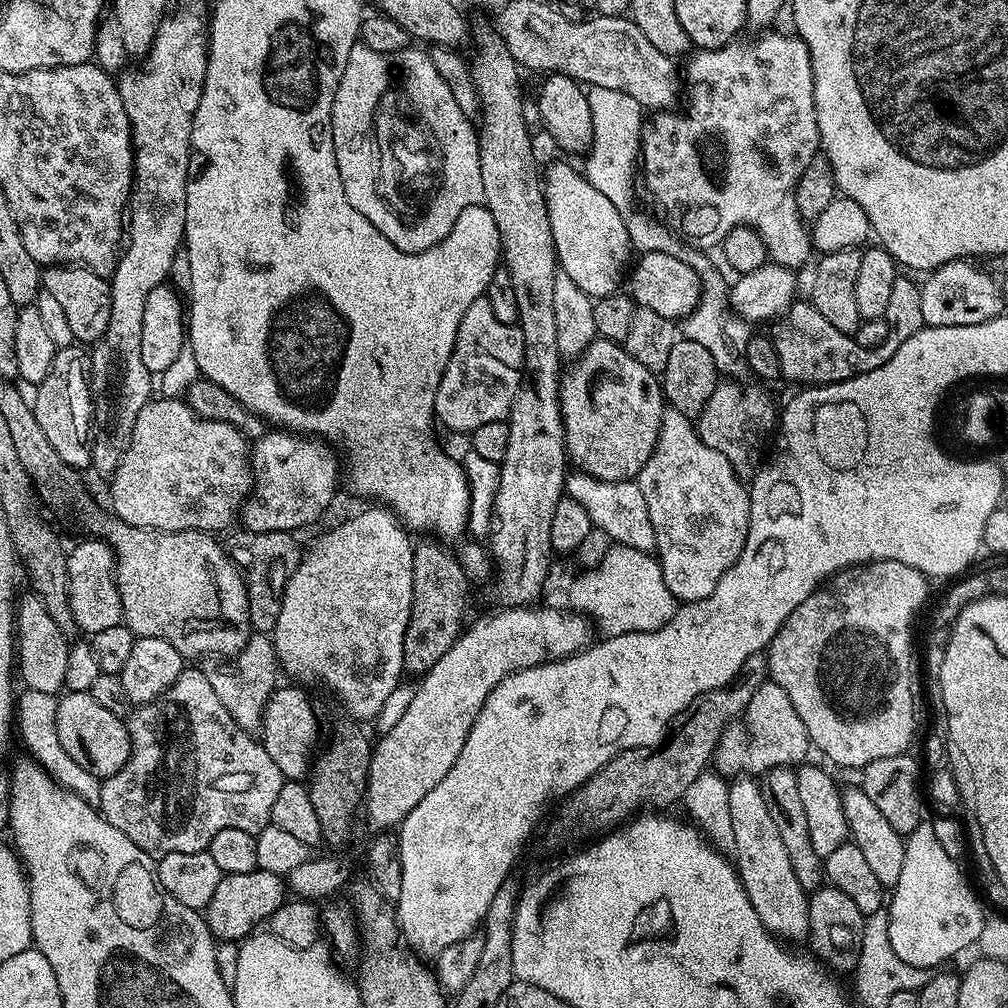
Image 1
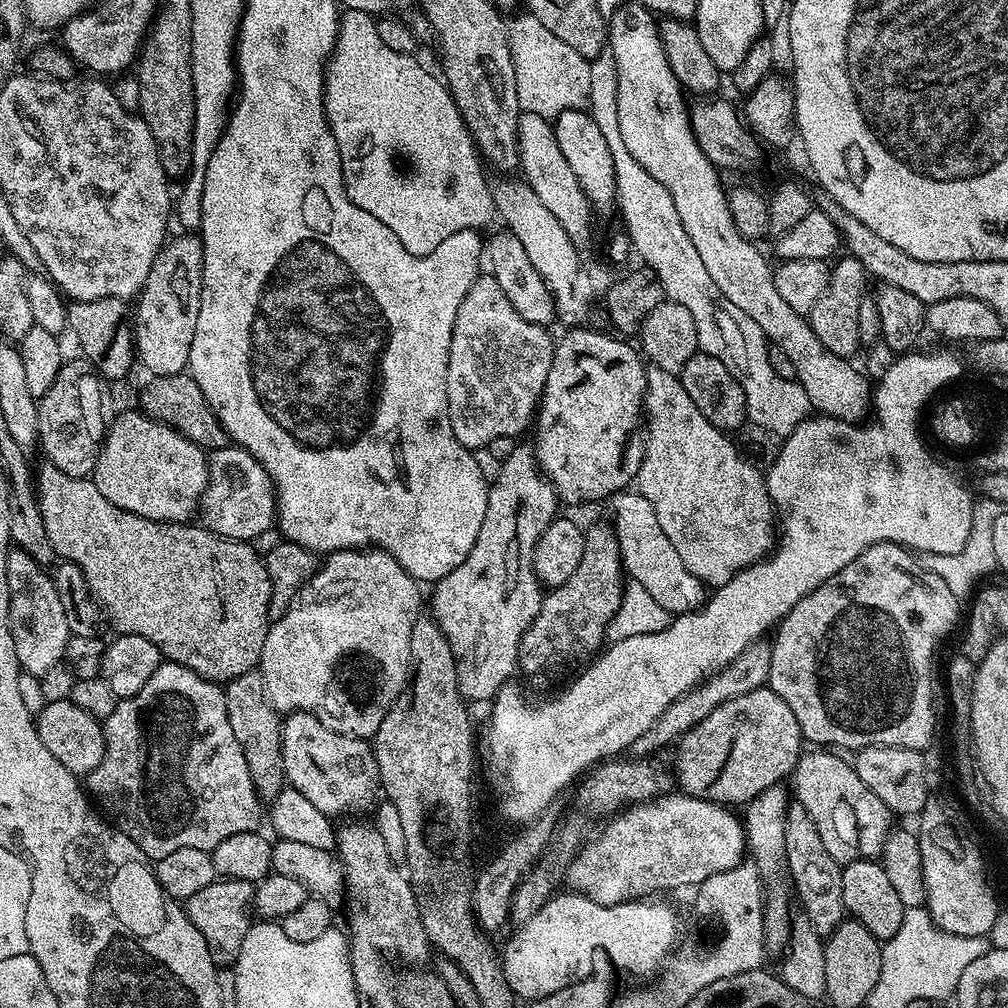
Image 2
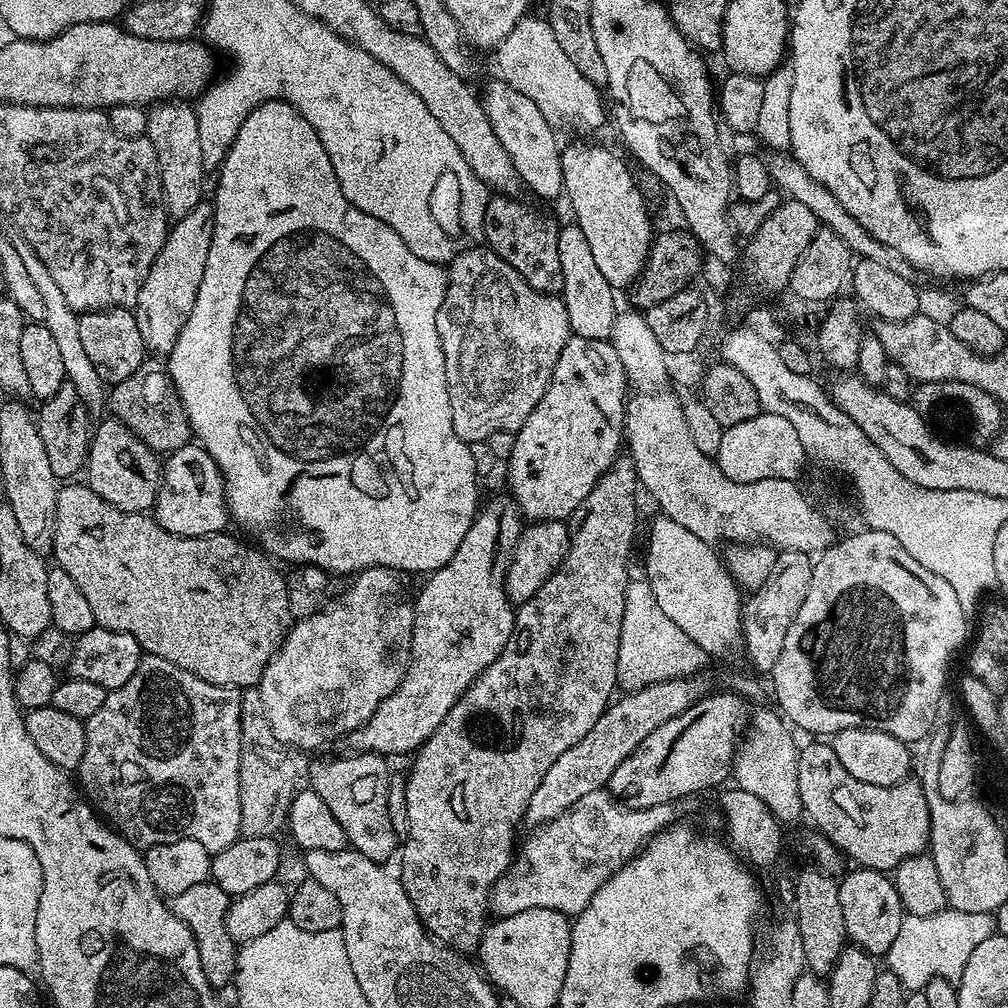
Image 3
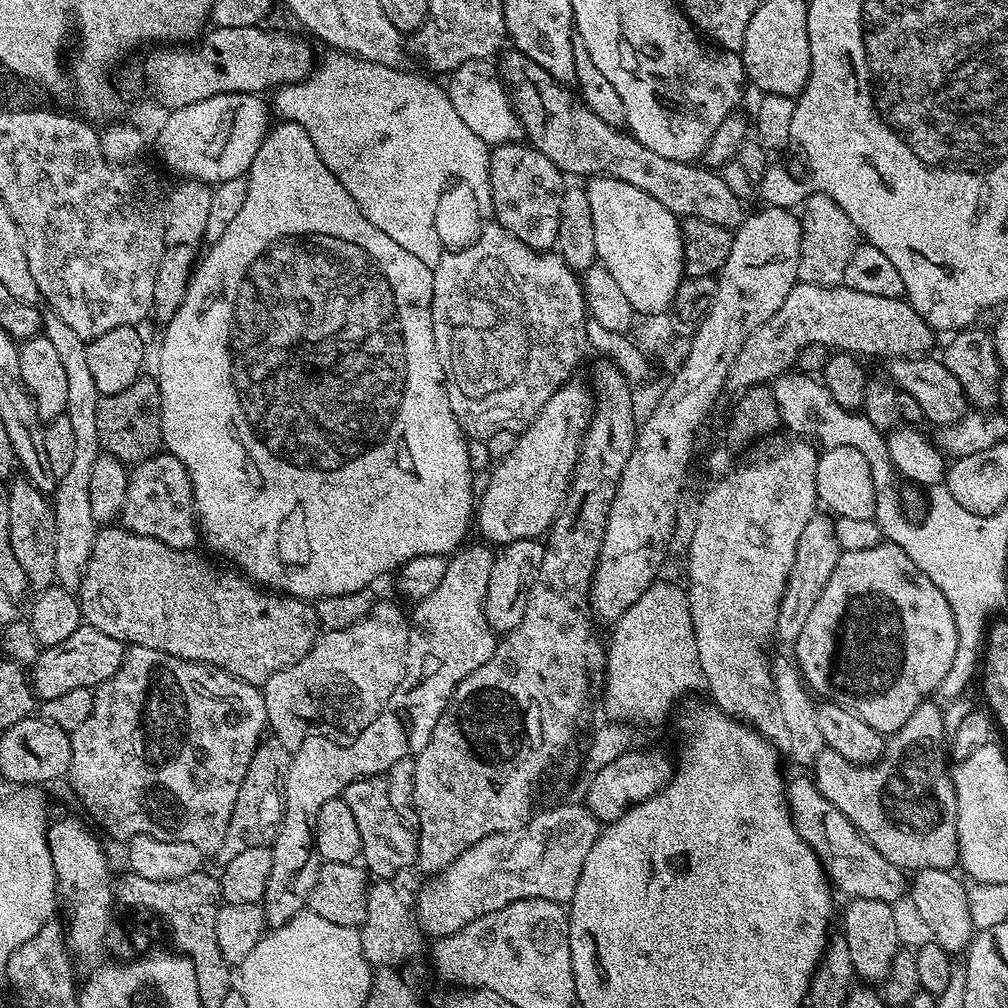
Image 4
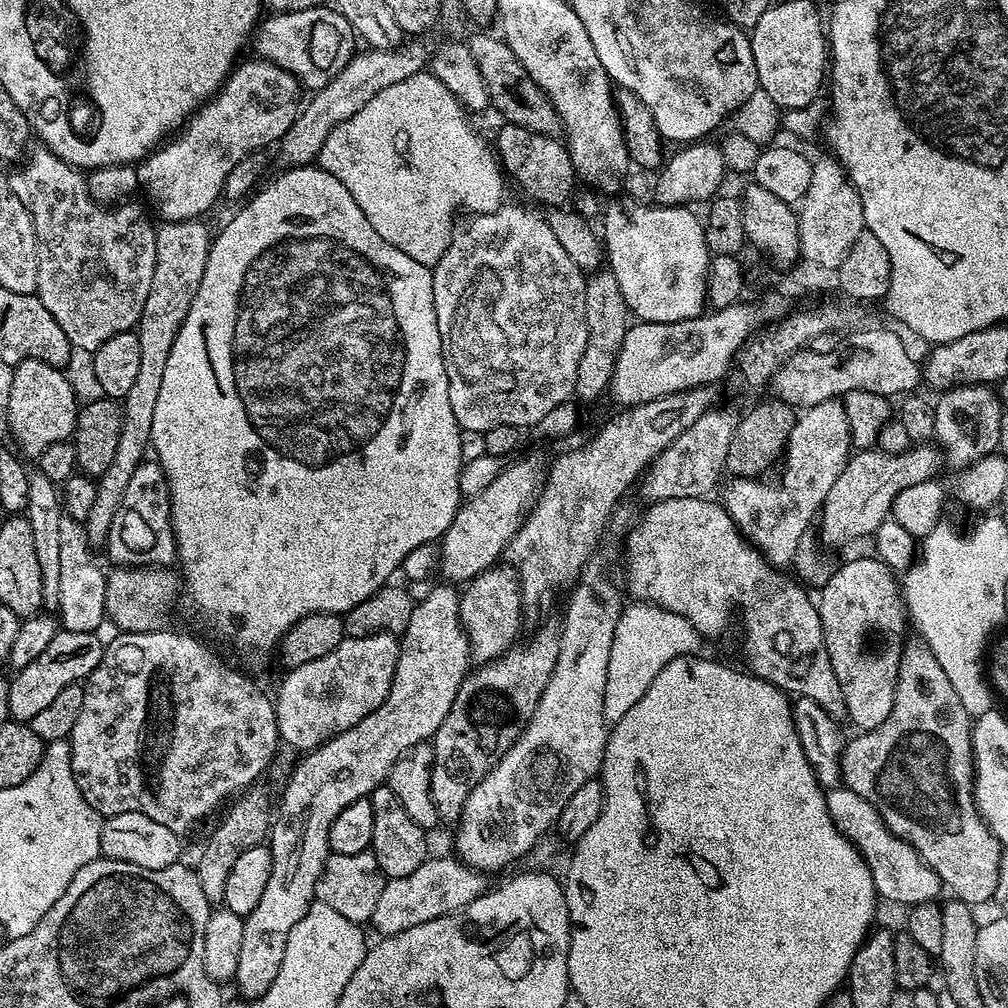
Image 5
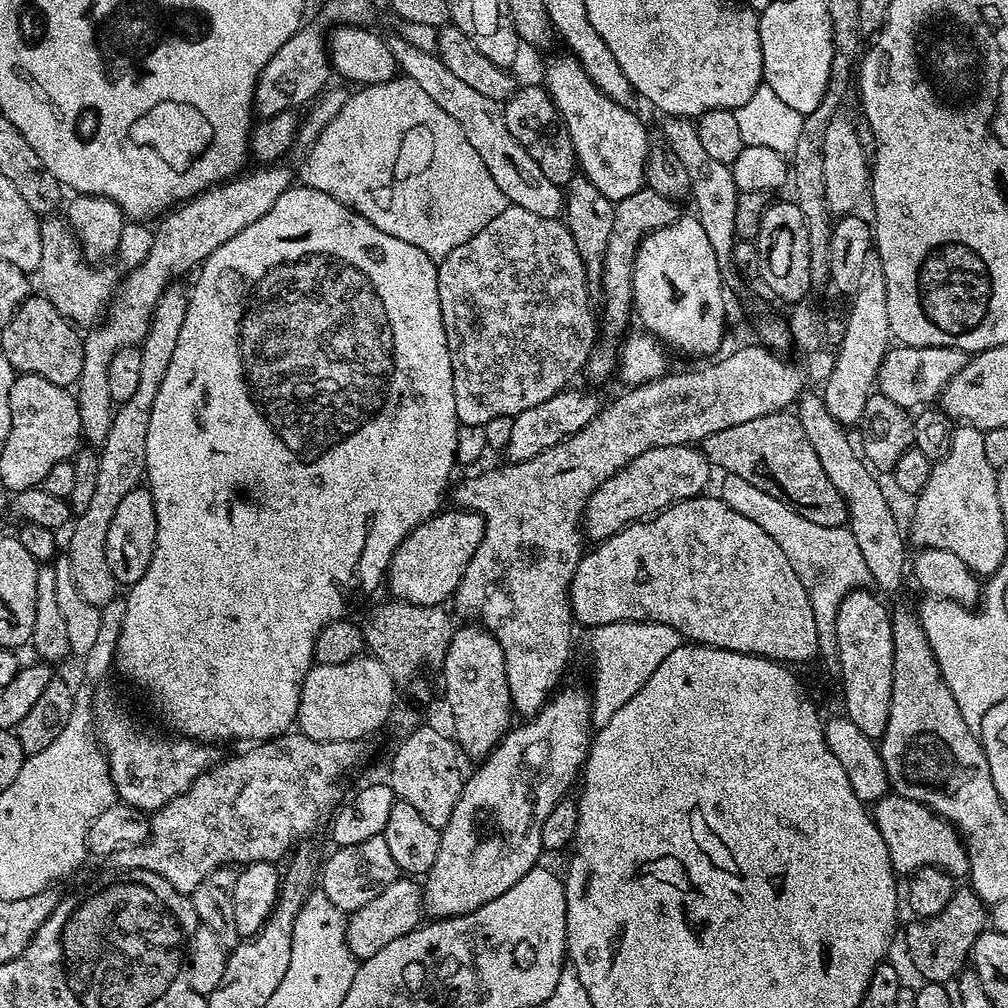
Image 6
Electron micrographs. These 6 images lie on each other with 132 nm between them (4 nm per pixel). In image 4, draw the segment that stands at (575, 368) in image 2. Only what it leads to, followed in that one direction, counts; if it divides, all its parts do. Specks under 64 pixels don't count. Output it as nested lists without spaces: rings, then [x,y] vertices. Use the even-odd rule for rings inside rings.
[[[579,378],[569,380],[557,392],[550,394],[546,406],[542,406],[531,424],[517,435],[514,451],[491,469],[485,492],[479,496],[474,508],[475,527],[480,527],[481,534],[485,536],[481,537],[489,545],[503,546],[519,540],[535,540],[552,527],[572,484],[576,460],[580,456],[580,442],[592,417],[593,403],[591,387],[585,381],[583,384]]]

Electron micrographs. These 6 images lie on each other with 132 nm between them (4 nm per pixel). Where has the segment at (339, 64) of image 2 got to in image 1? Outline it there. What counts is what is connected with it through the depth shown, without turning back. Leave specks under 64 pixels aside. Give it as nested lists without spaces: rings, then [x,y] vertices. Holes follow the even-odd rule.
[[[355,44],[350,50],[346,70],[342,70],[342,82],[338,82],[332,107],[332,133],[342,190],[346,190],[350,206],[354,206],[358,214],[378,226],[378,230],[394,242],[397,253],[430,250],[450,234],[454,222],[458,222],[458,214],[462,214],[466,206],[474,206],[484,199],[477,125],[469,116],[462,114],[458,102],[454,102],[450,86],[446,86],[442,74],[438,74],[431,55],[423,50],[420,46],[409,46],[399,53],[400,72],[404,75],[403,95],[406,100],[416,100],[416,104],[420,104],[420,112],[428,112],[428,120],[432,120],[432,128],[436,128],[436,136],[440,136],[440,144],[444,144],[444,160],[448,160],[447,180],[452,180],[452,198],[444,198],[444,206],[436,206],[436,210],[428,212],[416,228],[400,228],[400,224],[384,212],[384,204],[376,200],[376,192],[372,192],[372,180],[376,180],[376,152],[368,152],[368,148],[372,148],[372,140],[368,140],[368,116],[372,116],[372,104],[382,104],[384,91],[392,84],[393,61],[378,54],[378,50],[370,50],[365,44]]]

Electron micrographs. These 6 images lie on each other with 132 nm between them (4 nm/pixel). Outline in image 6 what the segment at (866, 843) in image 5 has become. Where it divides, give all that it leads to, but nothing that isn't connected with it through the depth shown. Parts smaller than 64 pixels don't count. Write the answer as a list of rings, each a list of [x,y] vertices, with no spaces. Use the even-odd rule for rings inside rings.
[[[889,794],[875,801],[871,813],[882,834],[882,842],[886,842],[892,869],[897,874],[911,874],[920,868],[940,868],[953,878],[967,877],[968,850],[960,833],[925,804]]]

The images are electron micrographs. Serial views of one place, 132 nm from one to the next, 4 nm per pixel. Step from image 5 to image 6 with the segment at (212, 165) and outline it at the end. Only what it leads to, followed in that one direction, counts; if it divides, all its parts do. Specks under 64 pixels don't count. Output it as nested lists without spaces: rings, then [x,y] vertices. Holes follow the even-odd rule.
[[[300,27],[289,40],[282,42],[278,54],[274,54],[270,62],[266,62],[256,83],[254,101],[255,111],[261,117],[271,118],[281,116],[284,112],[300,110],[300,107],[303,109],[311,105],[329,87],[328,79],[334,76],[334,69],[330,63],[325,37],[323,40],[318,29],[308,27]]]

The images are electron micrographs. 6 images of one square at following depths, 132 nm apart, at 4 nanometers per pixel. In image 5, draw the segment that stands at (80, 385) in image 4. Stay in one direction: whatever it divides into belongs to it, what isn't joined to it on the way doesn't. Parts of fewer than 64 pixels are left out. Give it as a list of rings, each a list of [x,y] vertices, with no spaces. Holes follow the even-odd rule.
[[[65,514],[60,524],[60,577],[58,577],[58,624],[66,632],[94,632],[99,633],[100,627],[106,624],[108,611],[106,610],[106,586],[108,578],[105,569],[100,569],[100,564],[96,561],[94,545],[89,542],[88,535],[81,521]]]

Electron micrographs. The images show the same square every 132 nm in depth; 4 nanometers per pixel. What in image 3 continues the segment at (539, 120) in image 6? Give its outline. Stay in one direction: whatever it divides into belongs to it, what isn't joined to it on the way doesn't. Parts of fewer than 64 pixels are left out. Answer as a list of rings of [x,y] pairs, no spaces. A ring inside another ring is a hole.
[[[492,194],[487,197],[483,243],[498,254],[534,290],[545,294],[560,294],[563,290],[562,267],[558,260],[558,224],[548,216],[535,212],[528,204],[515,200],[512,194]]]

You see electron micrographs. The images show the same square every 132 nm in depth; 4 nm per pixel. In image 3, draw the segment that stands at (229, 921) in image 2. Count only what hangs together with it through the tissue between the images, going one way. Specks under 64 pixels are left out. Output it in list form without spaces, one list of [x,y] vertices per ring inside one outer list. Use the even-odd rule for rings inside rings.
[[[205,882],[198,886],[190,886],[190,890],[182,890],[182,894],[171,897],[172,912],[194,934],[194,942],[198,946],[198,958],[202,958],[202,974],[206,974],[206,982],[219,990],[222,986],[233,983],[236,979],[236,953],[238,945],[230,938],[226,930],[226,914],[230,897],[217,884]]]

